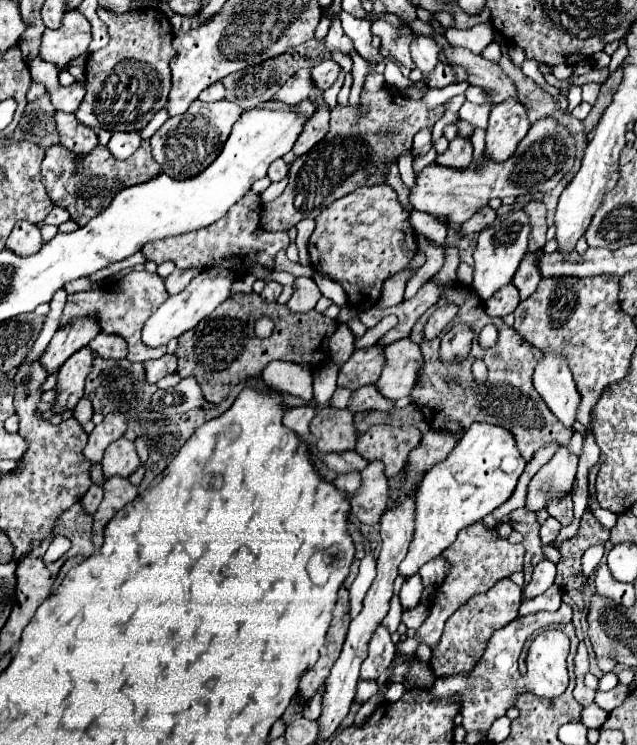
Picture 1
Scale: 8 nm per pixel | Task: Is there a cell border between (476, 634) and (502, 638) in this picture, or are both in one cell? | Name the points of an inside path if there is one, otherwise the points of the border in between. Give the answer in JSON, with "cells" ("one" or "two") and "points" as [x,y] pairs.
{"cells":"two","points":[[437,678],[470,672],[473,665],[485,652],[485,647],[491,635],[497,629],[508,625],[518,616]]}

